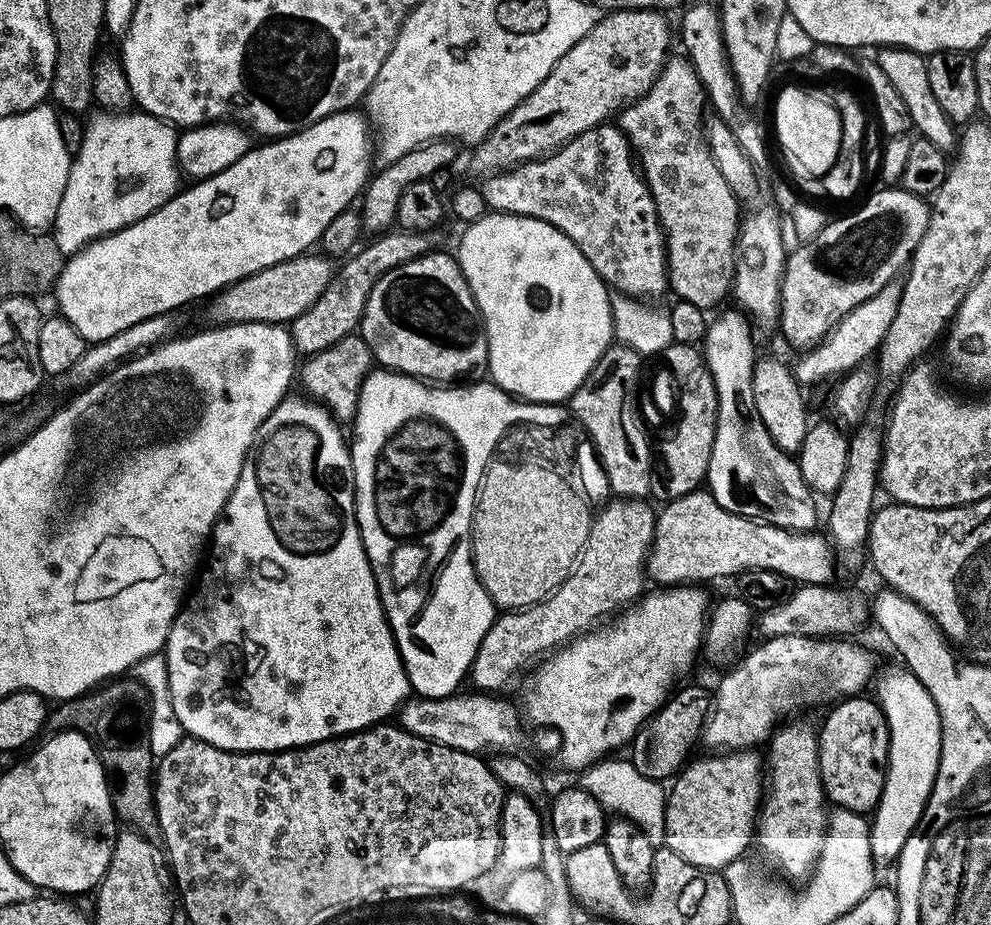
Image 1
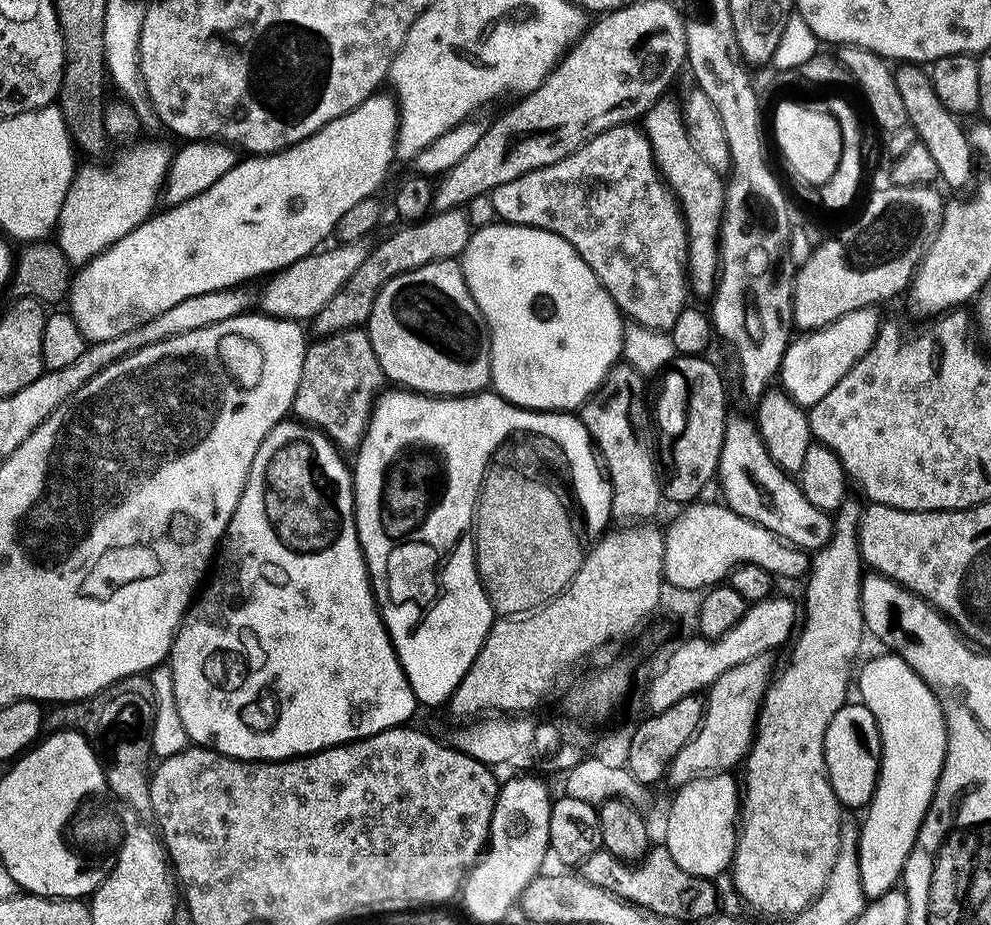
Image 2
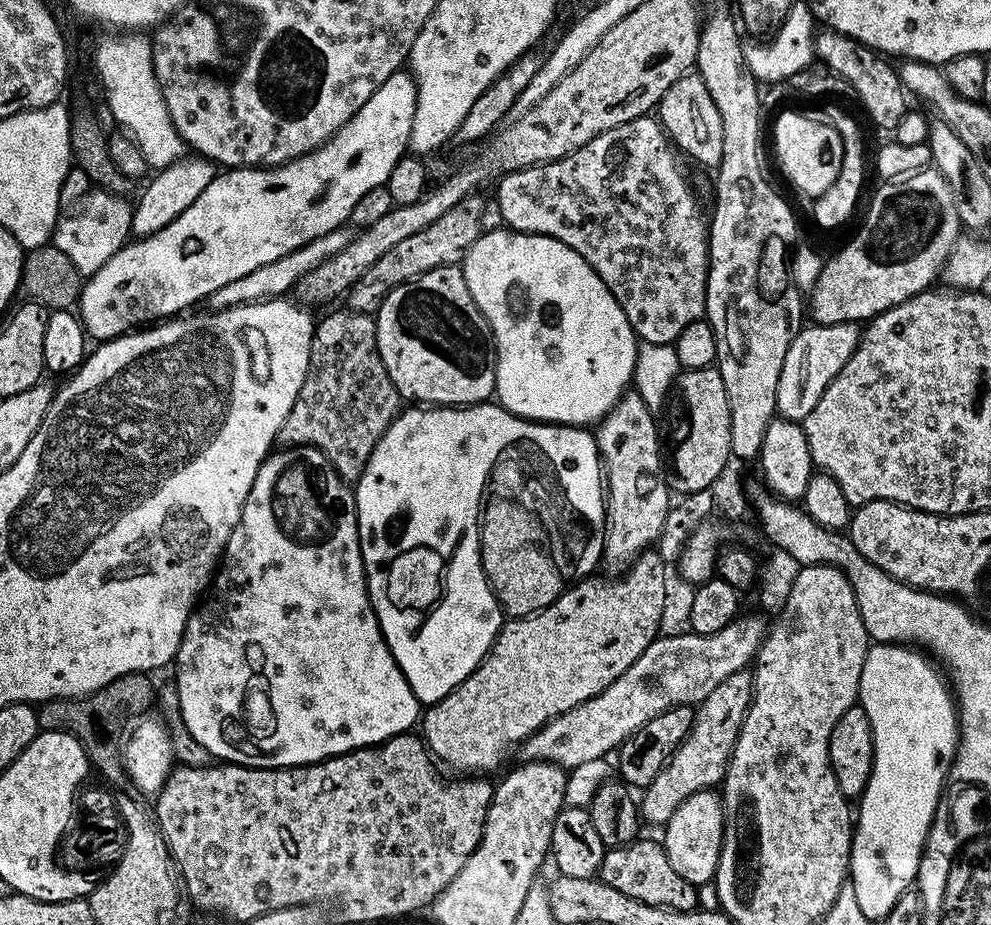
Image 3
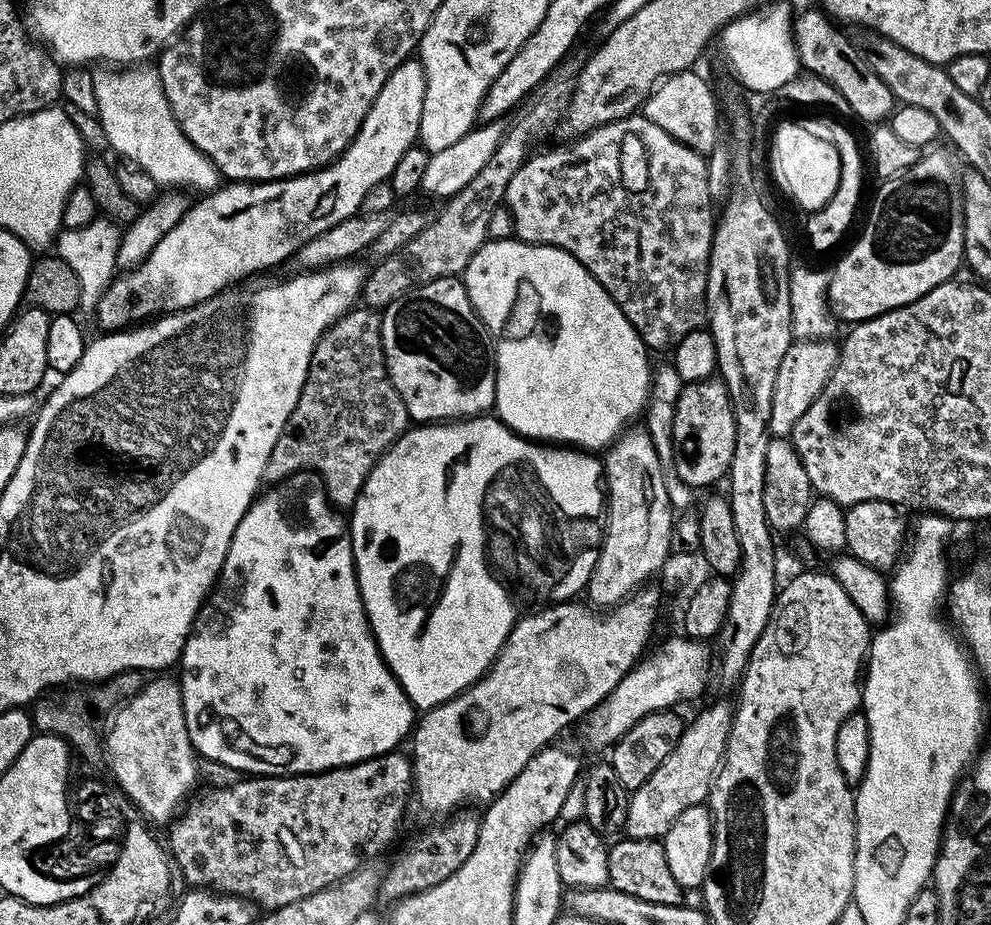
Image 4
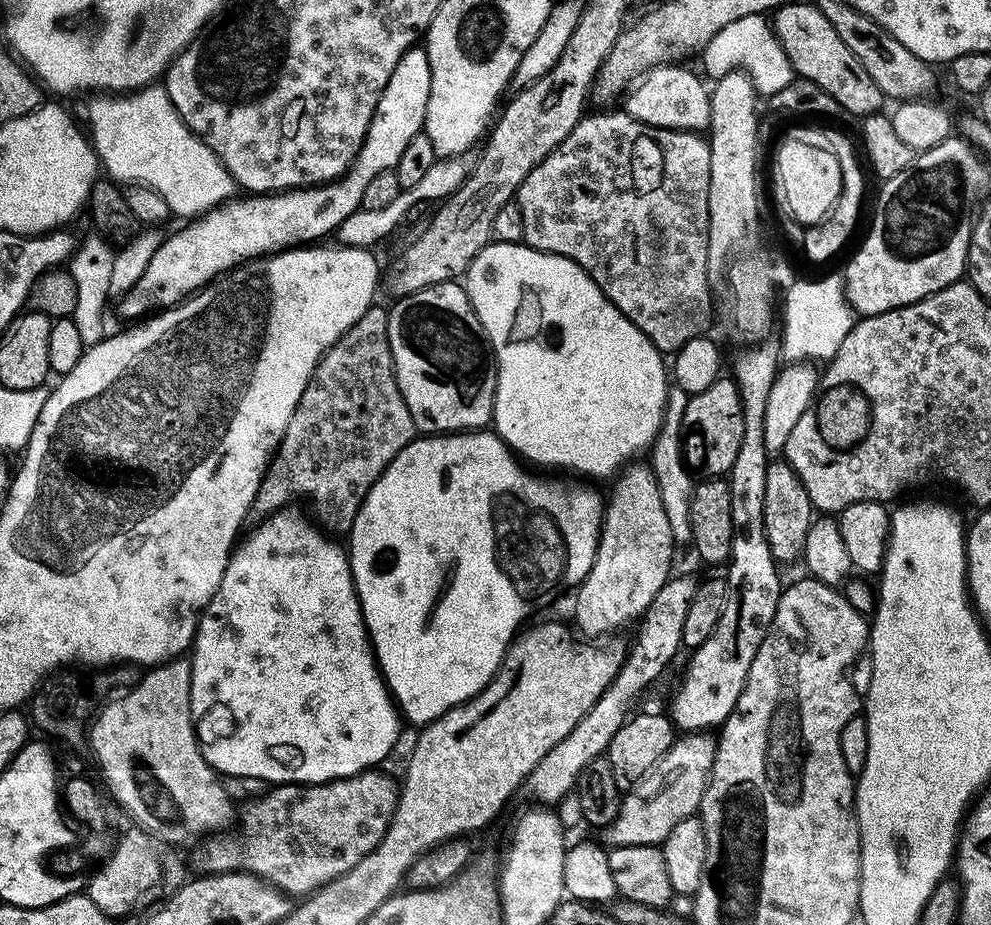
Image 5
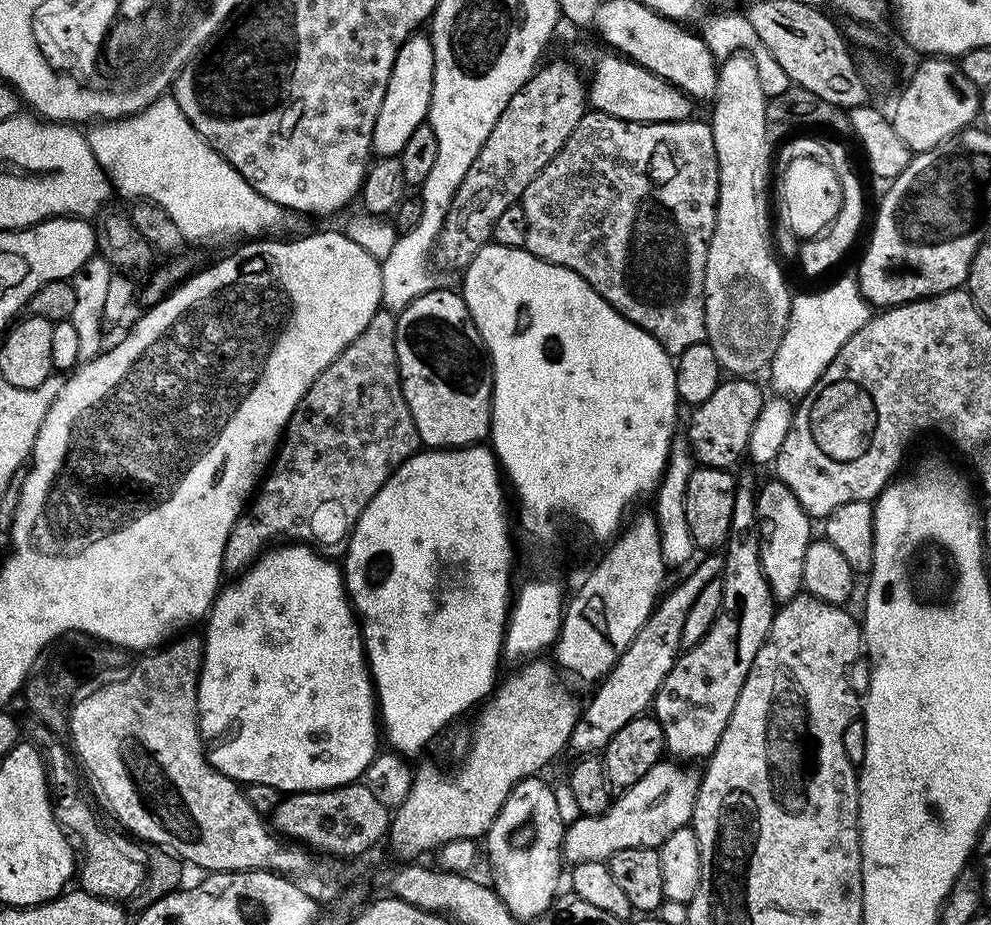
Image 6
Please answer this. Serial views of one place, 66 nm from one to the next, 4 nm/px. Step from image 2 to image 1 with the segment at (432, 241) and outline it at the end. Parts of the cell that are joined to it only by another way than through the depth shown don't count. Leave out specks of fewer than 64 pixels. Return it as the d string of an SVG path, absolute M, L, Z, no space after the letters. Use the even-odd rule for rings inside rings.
M388 230L372 238L372 241L357 256L349 255L343 261L345 264L341 268L339 265L318 300L290 322L292 346L297 353L305 357L313 356L318 350L326 350L326 346L334 346L338 338L353 335L359 329L360 319L366 310L366 302L370 298L370 290L374 290L374 282L378 282L382 274L414 258L427 256L434 248L432 239L433 237L427 232Z

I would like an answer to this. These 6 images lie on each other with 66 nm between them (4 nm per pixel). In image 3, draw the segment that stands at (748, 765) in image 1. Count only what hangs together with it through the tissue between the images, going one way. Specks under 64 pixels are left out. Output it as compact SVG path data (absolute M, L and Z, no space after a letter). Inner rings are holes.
M715 791L690 794L690 798L686 798L686 802L682 802L674 814L670 814L662 832L666 858L670 858L670 866L674 866L675 872L682 874L686 882L703 886L707 880L709 883L715 877L724 833L724 801Z

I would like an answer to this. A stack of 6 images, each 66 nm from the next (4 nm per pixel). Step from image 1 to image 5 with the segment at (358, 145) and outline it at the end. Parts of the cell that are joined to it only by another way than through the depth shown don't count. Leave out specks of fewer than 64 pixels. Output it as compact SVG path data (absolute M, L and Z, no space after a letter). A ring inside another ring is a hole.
M413 46L406 54L402 54L402 62L394 66L394 74L390 74L390 82L386 82L386 90L382 90L382 98L378 98L378 106L370 126L366 130L366 138L354 158L339 180L331 180L329 184L321 184L311 188L294 188L291 192L273 192L271 194L244 194L211 208L202 216L197 216L185 226L181 232L172 237L161 239L160 249L150 258L150 266L146 266L146 274L138 278L136 285L124 296L119 297L120 312L128 322L136 322L149 314L155 314L165 308L172 308L181 300L194 292L200 291L204 285L215 280L217 276L231 272L245 260L254 260L257 256L271 256L273 252L282 252L286 248L298 248L323 241L331 237L336 227L343 220L350 218L357 208L361 207L366 186L383 171L393 171L401 156L402 150L414 134L424 130L426 106L430 102L430 62L428 53L423 47Z

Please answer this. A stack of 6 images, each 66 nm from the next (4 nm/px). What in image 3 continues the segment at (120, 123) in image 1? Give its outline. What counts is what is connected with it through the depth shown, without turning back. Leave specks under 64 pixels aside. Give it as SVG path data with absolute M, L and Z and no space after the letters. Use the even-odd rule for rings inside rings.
M92 190L92 193L85 198L84 209L81 212L76 212L73 216L65 215L57 220L51 243L70 258L82 277L90 278L99 268L106 266L106 262L110 262L110 258L114 258L114 254L118 254L120 248L129 243L132 236L132 210L133 205L127 199L108 191Z

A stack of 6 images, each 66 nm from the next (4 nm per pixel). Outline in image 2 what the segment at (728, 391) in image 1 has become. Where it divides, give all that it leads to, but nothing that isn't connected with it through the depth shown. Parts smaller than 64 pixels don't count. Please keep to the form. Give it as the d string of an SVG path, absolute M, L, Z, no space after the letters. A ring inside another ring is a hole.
M729 415L726 434L722 442L718 485L724 491L723 503L734 509L742 518L758 526L766 526L779 540L795 548L819 550L832 537L833 517L810 506L806 494L802 494L799 483L781 471L770 458L755 423L744 416Z

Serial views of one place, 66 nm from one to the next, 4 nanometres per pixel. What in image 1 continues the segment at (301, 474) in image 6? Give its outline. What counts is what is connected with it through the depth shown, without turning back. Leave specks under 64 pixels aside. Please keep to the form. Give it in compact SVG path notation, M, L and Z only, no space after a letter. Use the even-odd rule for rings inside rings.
M353 334L346 338L338 338L334 346L326 346L326 350L318 350L313 356L307 357L299 365L298 384L305 388L303 391L311 399L324 405L337 421L351 421L356 414L356 400L360 397L364 377L373 371L373 368L370 346L366 346L359 334Z

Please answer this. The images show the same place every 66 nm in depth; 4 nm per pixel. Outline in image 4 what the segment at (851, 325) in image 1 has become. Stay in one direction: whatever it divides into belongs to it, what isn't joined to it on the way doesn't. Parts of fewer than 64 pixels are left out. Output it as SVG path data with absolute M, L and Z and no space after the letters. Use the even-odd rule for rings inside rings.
M831 339L796 340L790 350L786 350L786 358L782 358L782 366L778 366L778 378L774 378L774 406L770 410L769 433L776 438L791 437L794 426L806 410L822 394L830 374L840 357L839 347Z

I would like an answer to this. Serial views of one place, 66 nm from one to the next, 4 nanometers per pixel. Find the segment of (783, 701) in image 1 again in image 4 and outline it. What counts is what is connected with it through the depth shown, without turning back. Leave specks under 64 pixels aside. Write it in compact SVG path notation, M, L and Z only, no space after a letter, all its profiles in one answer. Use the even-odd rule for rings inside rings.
M720 700L687 721L682 738L678 738L678 746L674 746L674 750L666 754L662 766L658 766L658 770L654 770L654 774L650 774L650 778L629 795L624 832L631 839L660 840L670 830L678 814L707 801L708 789L724 761L733 711L731 703Z

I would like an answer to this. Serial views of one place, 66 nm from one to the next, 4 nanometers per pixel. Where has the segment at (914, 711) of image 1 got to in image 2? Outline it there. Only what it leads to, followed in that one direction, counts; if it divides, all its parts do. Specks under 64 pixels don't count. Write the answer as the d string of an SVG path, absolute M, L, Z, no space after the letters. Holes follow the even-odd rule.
M883 654L884 656L876 656L873 660L868 660L864 664L864 669L859 669L858 684L860 680L860 696L859 699L870 710L870 714L874 714L876 725L880 731L880 777L876 783L876 789L872 795L872 800L866 805L866 811L863 813L864 825L861 823L858 828L858 843L856 845L856 853L858 854L858 870L862 880L862 890L865 897L875 898L886 894L888 891L897 887L898 881L904 874L904 863L910 854L910 850L916 841L918 830L922 826L922 818L926 814L926 810L932 801L932 795L936 792L936 783L940 777L940 771L944 765L944 755L946 754L946 742L948 741L948 731L944 725L944 715L940 709L940 704L936 700L936 696L930 690L930 686L926 686L926 682L922 682L922 678L906 663L900 656L895 654Z

